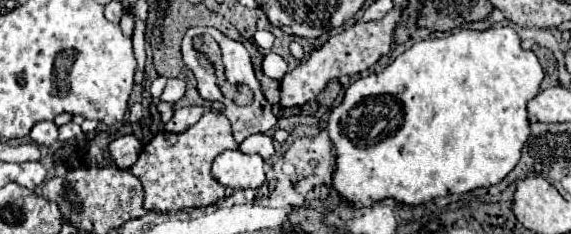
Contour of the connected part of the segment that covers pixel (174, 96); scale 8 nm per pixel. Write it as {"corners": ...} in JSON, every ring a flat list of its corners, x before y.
{"corners":[[168,79,166,89,164,89,164,93,160,95,160,101,166,101,166,103,176,103,178,99,182,99,184,89,186,89,186,83,184,83,182,79]]}

